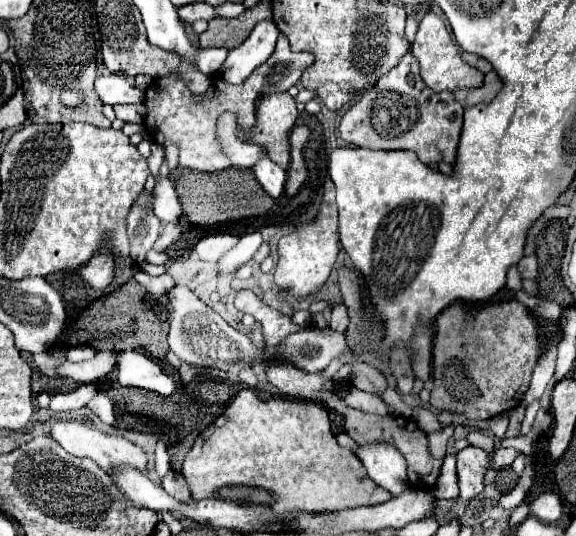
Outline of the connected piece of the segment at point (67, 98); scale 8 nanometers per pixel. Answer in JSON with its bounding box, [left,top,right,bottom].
[61,90,85,108]

